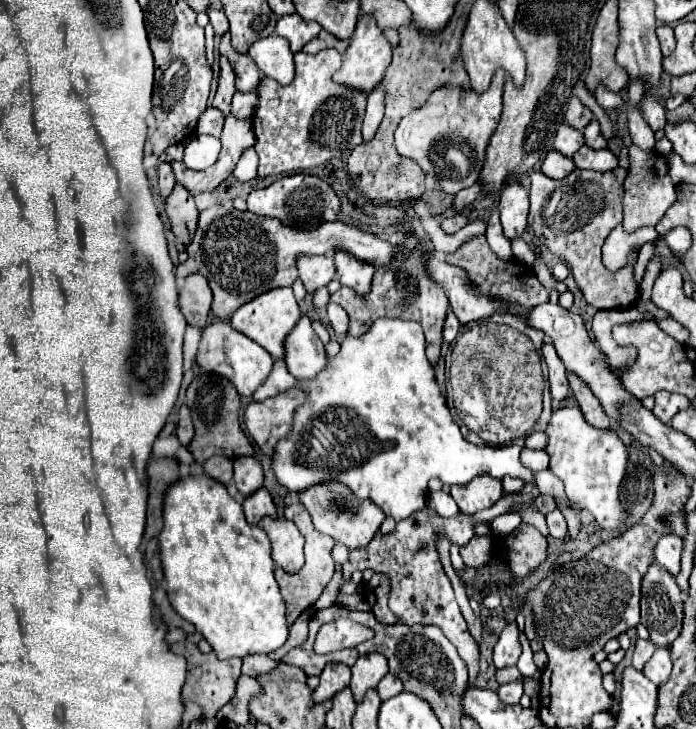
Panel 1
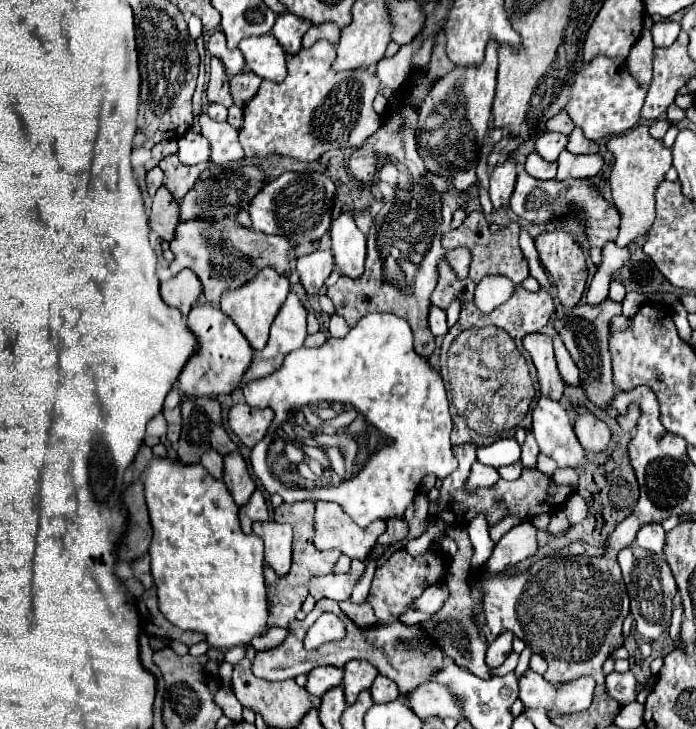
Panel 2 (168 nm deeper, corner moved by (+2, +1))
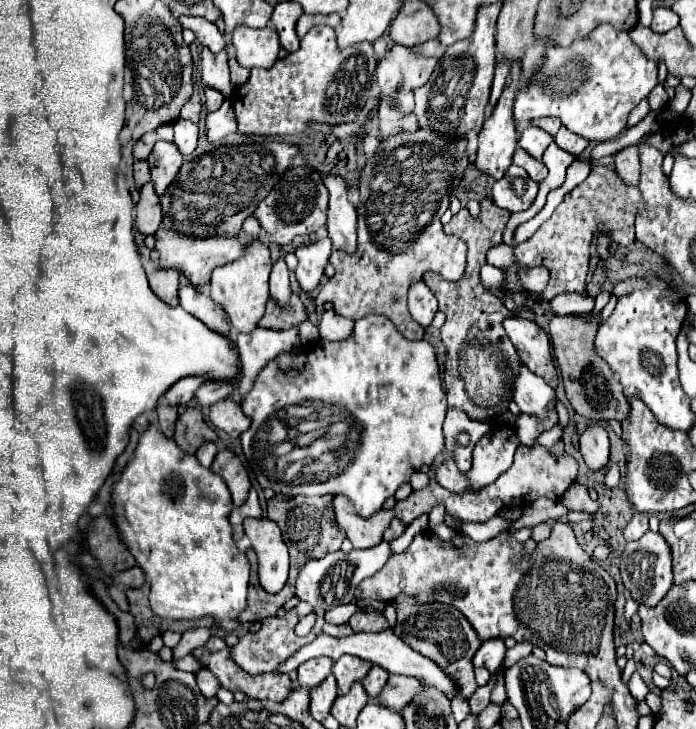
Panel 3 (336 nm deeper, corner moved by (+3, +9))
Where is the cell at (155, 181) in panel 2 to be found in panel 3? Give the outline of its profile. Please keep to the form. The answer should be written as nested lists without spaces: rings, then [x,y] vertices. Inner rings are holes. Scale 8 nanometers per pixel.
[[[134,161],[134,181],[136,181],[136,187],[142,187],[144,183],[148,183],[148,165],[146,165],[146,161]]]

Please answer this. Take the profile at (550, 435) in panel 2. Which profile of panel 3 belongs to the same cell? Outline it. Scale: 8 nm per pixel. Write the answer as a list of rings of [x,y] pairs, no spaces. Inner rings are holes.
[[[520,365],[518,373],[512,377],[512,401],[520,407],[522,413],[532,413],[538,417],[546,415],[546,405],[556,399],[554,389],[546,385],[544,379],[530,373],[524,365]]]

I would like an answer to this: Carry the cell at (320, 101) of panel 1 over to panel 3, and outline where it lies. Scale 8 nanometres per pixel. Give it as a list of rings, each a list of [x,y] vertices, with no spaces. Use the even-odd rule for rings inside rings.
[[[328,25],[312,27],[296,53],[278,59],[270,69],[252,69],[250,79],[236,87],[230,101],[242,135],[300,135],[308,121],[352,123],[370,99],[376,57],[372,43],[362,41],[340,49],[336,33]]]

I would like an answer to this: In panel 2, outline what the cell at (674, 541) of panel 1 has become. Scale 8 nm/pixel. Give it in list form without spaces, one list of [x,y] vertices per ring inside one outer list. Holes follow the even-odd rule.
[[[645,525],[641,531],[639,531],[639,537],[635,539],[635,543],[647,551],[653,551],[657,555],[663,555],[663,549],[665,549],[665,539],[667,539],[667,533],[661,525]]]

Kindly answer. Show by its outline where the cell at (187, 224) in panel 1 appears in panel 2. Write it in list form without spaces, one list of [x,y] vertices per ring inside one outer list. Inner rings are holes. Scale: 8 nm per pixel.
[[[161,187],[153,197],[153,207],[151,209],[153,209],[153,213],[151,213],[151,219],[149,219],[149,227],[163,241],[171,241],[175,237],[175,227],[181,221],[179,201],[165,187]]]

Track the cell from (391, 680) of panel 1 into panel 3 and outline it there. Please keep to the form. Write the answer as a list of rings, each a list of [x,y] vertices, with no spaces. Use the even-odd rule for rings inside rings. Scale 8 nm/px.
[[[374,665],[374,667],[370,669],[370,673],[362,679],[362,685],[364,685],[368,697],[374,699],[374,697],[378,697],[378,693],[380,693],[382,687],[386,685],[386,681],[388,681],[388,673],[386,673],[384,669],[378,669],[378,665]]]

